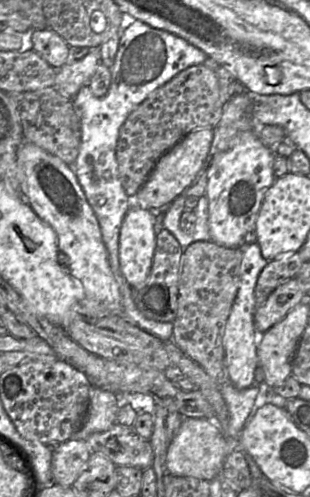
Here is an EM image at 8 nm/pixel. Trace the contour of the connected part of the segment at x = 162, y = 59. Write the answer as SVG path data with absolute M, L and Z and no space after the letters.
M136 20L121 33L118 52L110 71L112 78L107 94L104 97L96 97L89 85L85 85L72 99L82 126L79 154L73 168L99 223L109 264L120 290L121 313L139 328L162 341L172 340L173 322L159 322L144 316L137 308L132 288L120 270L120 231L132 205L132 198L127 195L120 181L116 147L120 128L132 111L181 71L190 66L204 64L206 58L207 55L201 49L185 39Z

